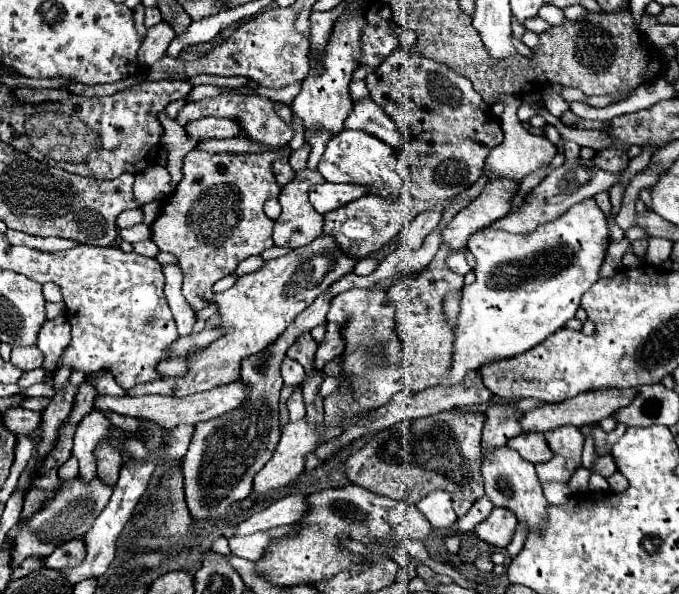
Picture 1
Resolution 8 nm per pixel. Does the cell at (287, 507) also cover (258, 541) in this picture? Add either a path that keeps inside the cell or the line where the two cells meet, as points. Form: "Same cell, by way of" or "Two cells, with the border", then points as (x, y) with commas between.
Two cells, with the border (234, 536), (244, 537), (247, 535), (252, 535), (253, 533), (258, 533), (259, 531), (268, 531), (271, 529), (276, 529), (277, 527), (293, 525)

